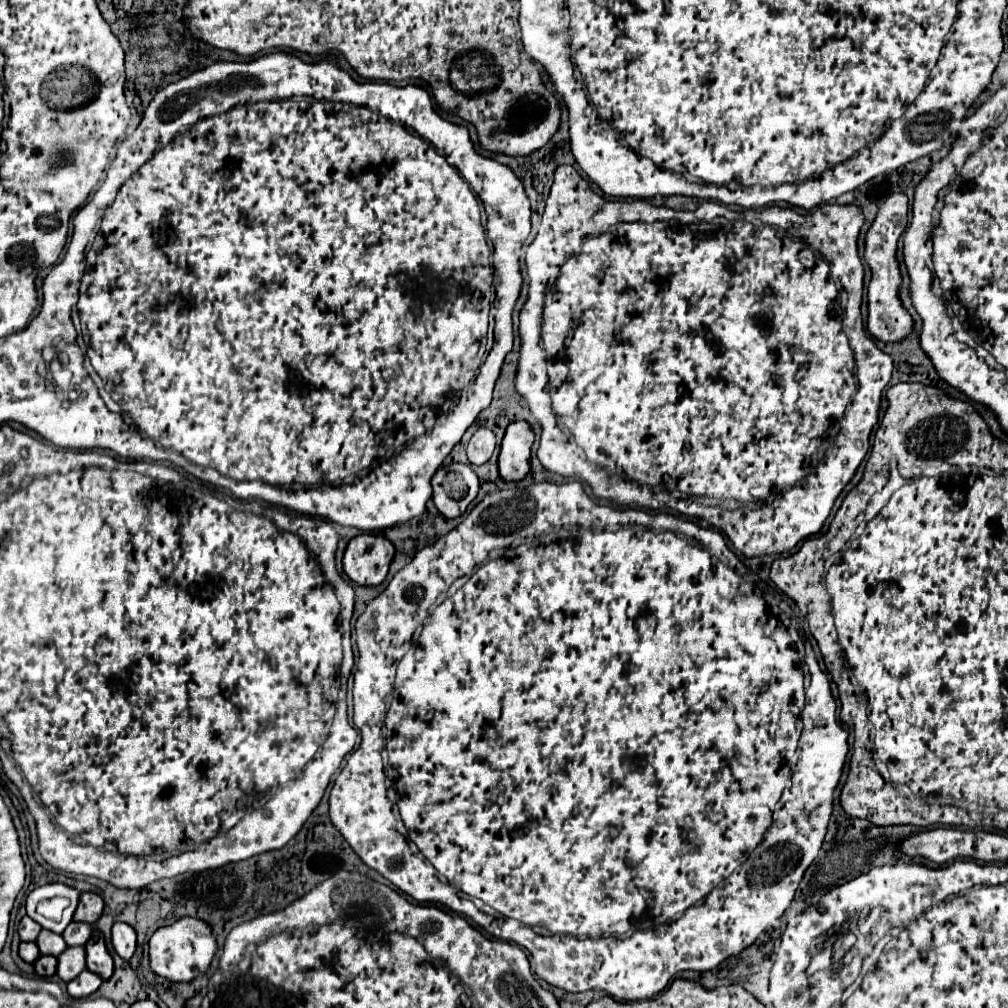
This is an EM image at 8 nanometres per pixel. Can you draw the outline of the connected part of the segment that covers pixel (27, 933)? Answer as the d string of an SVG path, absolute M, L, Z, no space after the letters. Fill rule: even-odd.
M24 916L22 922L20 922L20 930L18 932L20 932L20 938L24 942L36 942L40 930L42 930L42 926L38 926L38 922L34 922L30 916Z

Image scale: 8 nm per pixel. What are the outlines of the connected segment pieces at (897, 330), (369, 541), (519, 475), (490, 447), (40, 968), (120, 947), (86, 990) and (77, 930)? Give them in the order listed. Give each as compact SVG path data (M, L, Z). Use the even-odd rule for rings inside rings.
M906 194L888 196L866 234L864 258L872 268L872 280L868 286L868 332L882 342L902 342L914 332L914 318L900 300L902 274L900 264L896 260L896 242L906 230L906 210L908 210Z
M358 534L344 552L344 572L360 586L378 586L388 574L394 546L382 534Z
M514 422L506 428L498 468L504 482L520 482L530 472L530 448L534 432L526 422Z
M478 428L468 442L468 450L466 450L468 452L468 462L472 466L486 464L490 460L492 452L494 452L494 446L496 446L494 432L488 430L488 428Z
M40 956L36 962L34 962L34 968L36 968L36 974L38 976L44 976L44 978L50 978L56 974L56 956Z
M116 922L112 926L112 946L124 960L130 960L130 956L134 954L134 948L136 948L136 932L134 932L134 928L130 924Z
M90 970L80 972L72 982L68 982L68 994L72 998L86 998L92 992L96 992L102 984L102 978Z
M70 922L68 928L64 930L62 938L66 940L68 946L84 946L92 934L92 926L86 922Z

